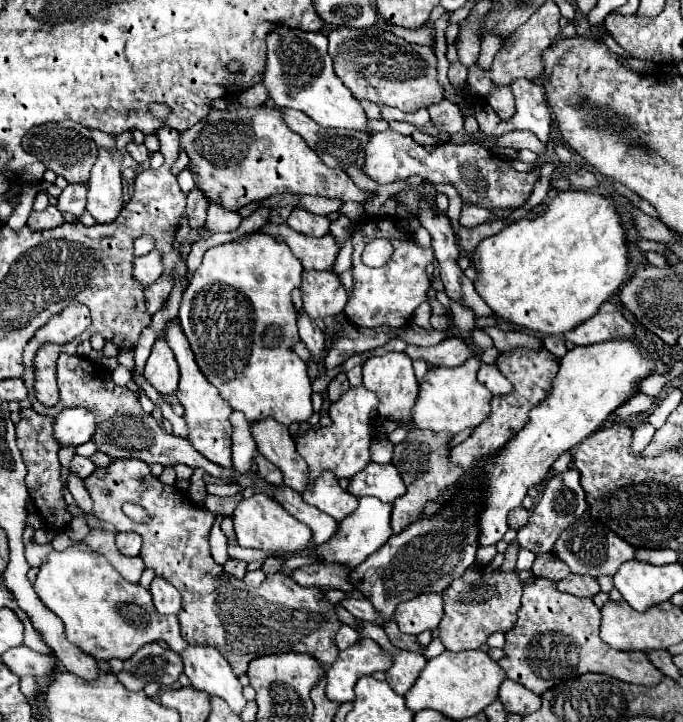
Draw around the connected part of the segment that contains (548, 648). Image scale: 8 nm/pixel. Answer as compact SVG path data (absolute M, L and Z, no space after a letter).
M535 578L525 590L517 624L505 634L505 656L499 666L507 678L521 682L535 694L543 694L557 682L587 672L601 672L627 684L653 686L661 680L661 672L649 662L645 652L619 652L599 638L601 612L591 598L575 598L559 592L547 578Z

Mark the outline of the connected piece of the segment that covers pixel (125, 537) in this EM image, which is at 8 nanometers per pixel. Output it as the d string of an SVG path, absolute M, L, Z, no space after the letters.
M119 532L117 534L117 548L125 556L139 556L141 536L135 532Z

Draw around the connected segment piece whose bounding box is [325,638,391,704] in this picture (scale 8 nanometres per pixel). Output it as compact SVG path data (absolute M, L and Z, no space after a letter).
M369 638L359 640L349 650L339 652L337 660L325 672L329 700L337 704L351 702L355 698L353 686L361 676L379 670L385 672L389 666L391 666L391 658L373 640Z

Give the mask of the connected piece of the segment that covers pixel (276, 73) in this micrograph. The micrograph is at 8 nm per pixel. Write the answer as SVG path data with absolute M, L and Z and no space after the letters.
M281 24L267 34L265 44L267 64L263 72L263 86L277 106L301 110L325 128L337 126L365 130L365 112L357 98L353 98L349 88L333 72L333 64L327 54L327 36L323 32L303 32Z

